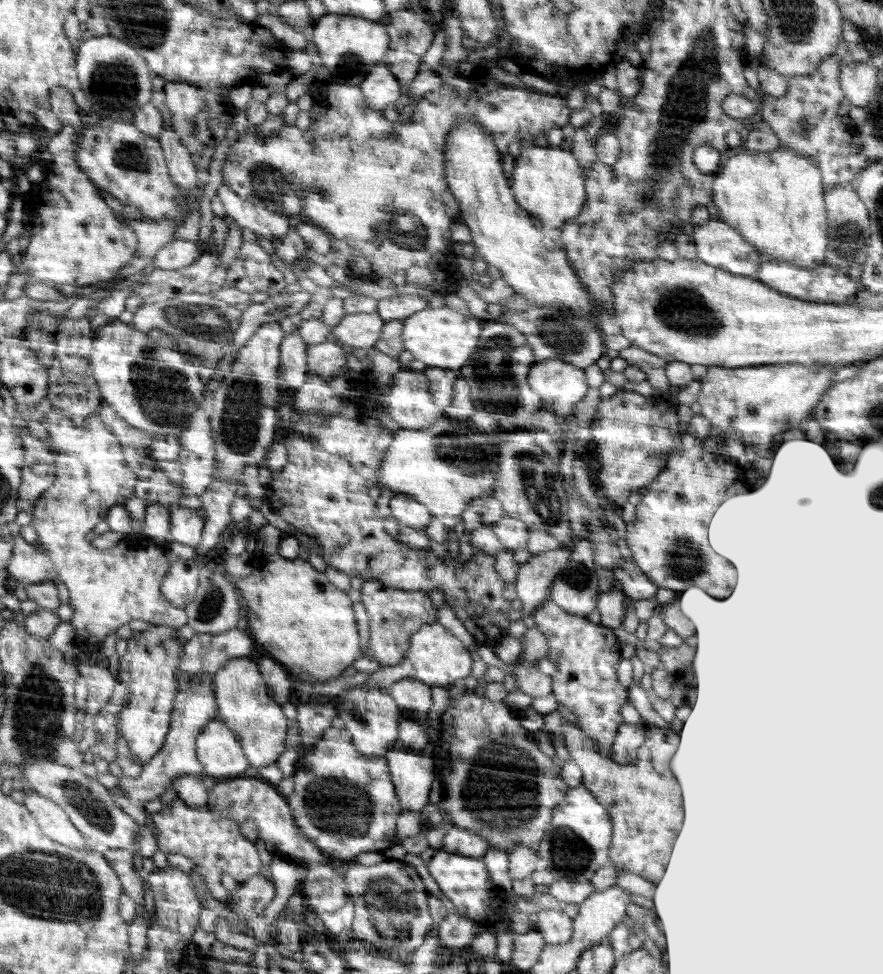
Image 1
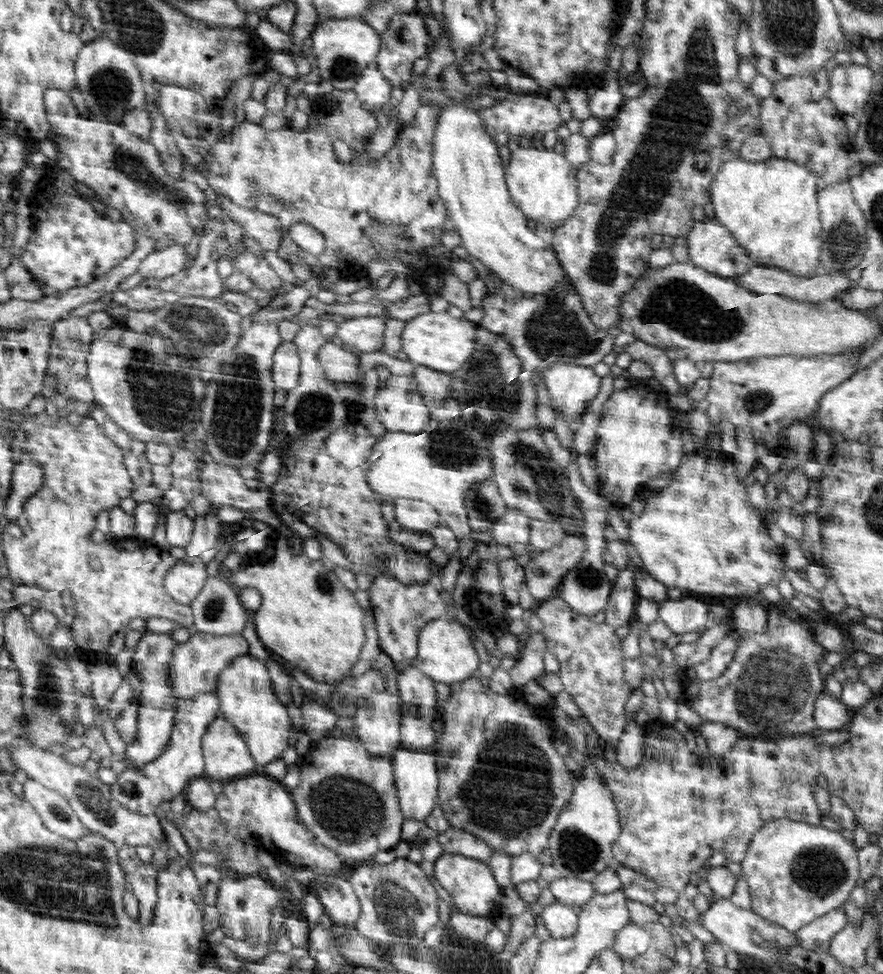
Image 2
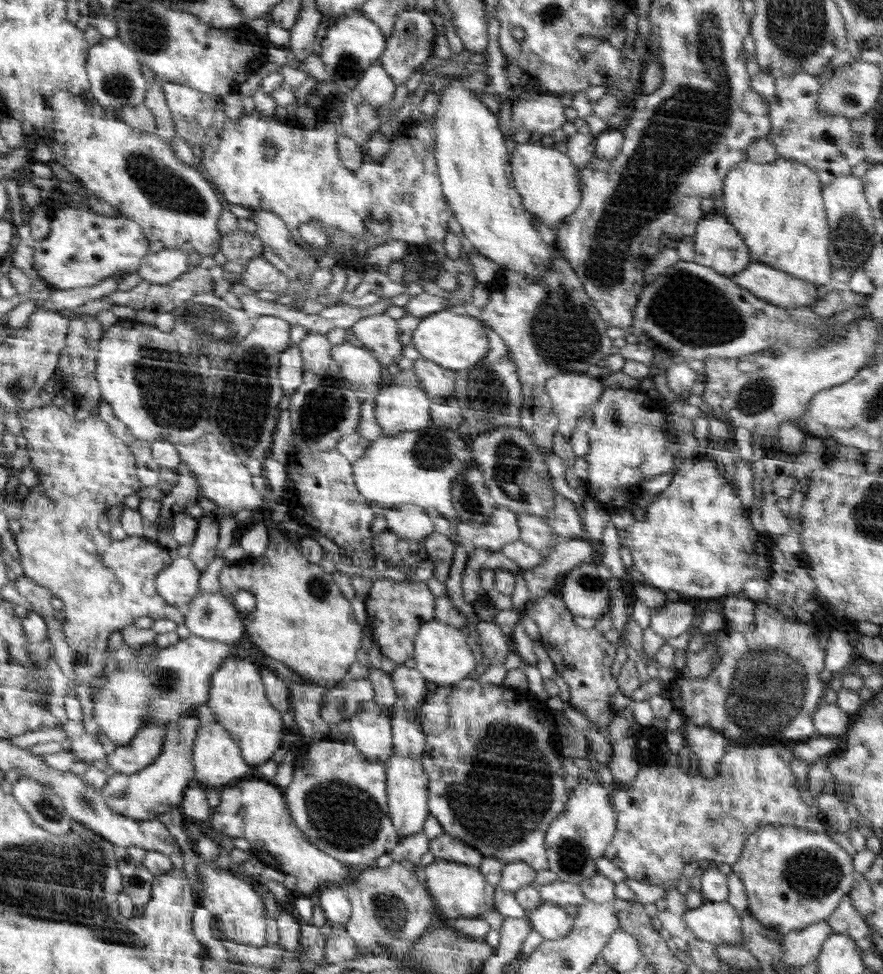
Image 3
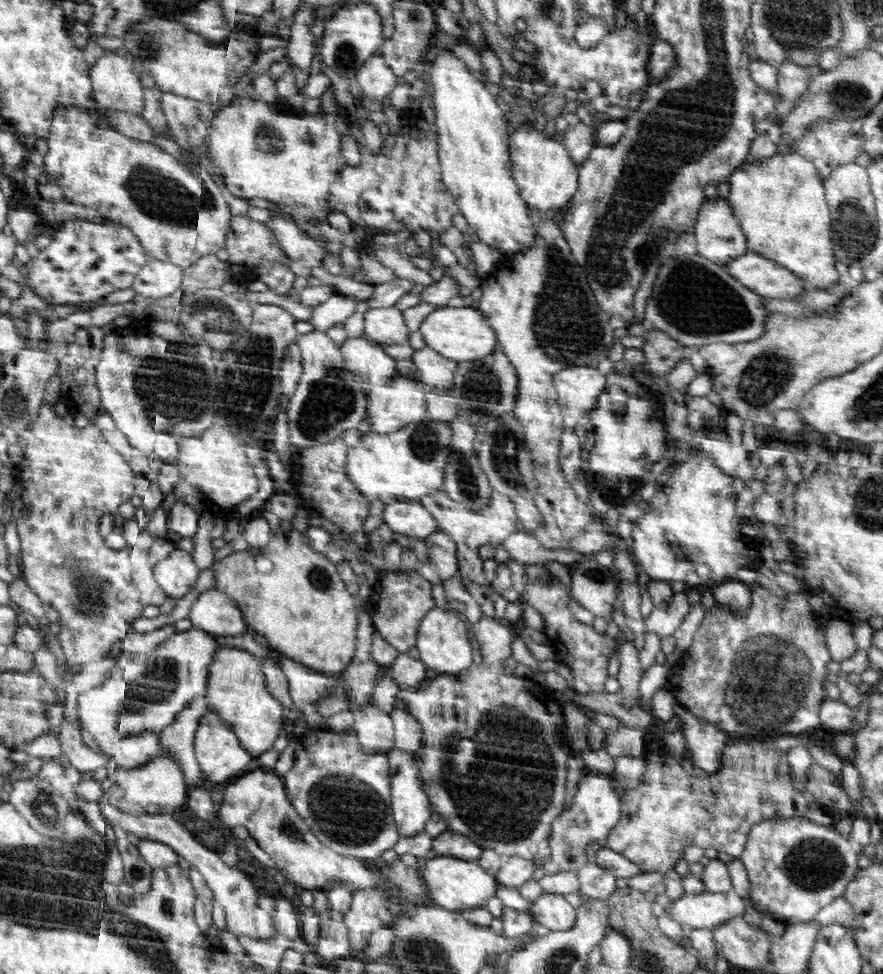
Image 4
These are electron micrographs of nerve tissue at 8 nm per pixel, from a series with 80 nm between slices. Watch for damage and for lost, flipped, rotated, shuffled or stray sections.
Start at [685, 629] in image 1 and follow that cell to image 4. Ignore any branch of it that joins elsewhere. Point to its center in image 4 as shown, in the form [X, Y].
[664, 621]

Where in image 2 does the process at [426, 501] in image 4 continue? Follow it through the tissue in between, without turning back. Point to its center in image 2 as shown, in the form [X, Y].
[513, 527]

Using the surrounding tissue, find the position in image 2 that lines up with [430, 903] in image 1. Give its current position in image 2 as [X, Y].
[436, 900]

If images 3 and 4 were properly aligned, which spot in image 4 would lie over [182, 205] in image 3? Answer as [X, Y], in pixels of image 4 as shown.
[181, 214]

